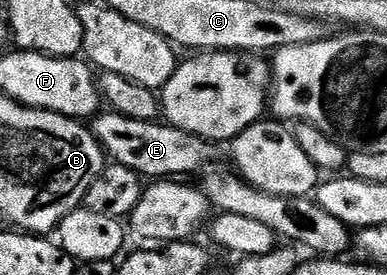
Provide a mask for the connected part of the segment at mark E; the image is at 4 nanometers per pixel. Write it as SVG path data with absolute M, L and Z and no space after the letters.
M103 111L90 122L89 128L95 142L114 164L129 167L144 179L183 179L186 173L202 174L218 162L218 144L159 121L129 119L114 111Z

